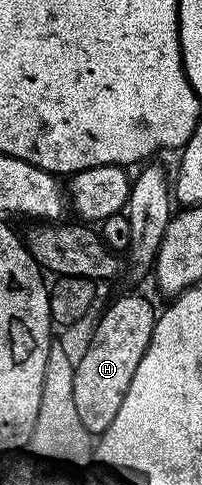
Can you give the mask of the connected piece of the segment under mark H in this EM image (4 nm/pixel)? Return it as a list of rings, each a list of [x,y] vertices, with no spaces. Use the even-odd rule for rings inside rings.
[[[135,293],[117,298],[100,315],[87,350],[75,361],[73,375],[73,399],[76,400],[77,415],[81,415],[81,423],[85,423],[88,433],[101,435],[109,423],[113,423],[125,399],[125,391],[129,391],[133,383],[137,363],[141,363],[149,347],[156,316],[157,309]]]

